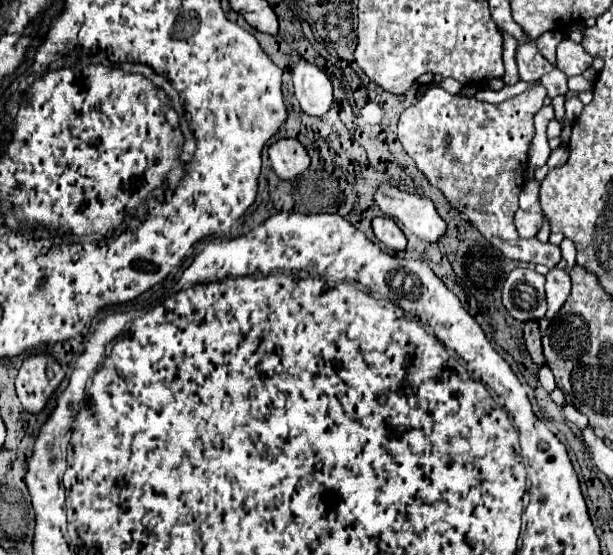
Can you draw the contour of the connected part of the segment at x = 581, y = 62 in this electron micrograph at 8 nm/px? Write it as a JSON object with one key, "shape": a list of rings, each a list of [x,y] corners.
{"shape":[[[563,38],[563,42],[557,46],[557,68],[567,76],[583,74],[591,64],[593,64],[593,58],[583,50],[581,44],[569,38]]]}

